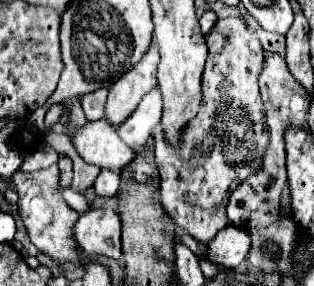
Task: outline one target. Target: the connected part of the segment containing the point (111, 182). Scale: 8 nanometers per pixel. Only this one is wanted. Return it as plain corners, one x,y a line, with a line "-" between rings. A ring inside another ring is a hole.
102,170
94,182
94,188
96,188
96,194
100,196
110,196
110,198
116,196
120,190
120,174
112,170

